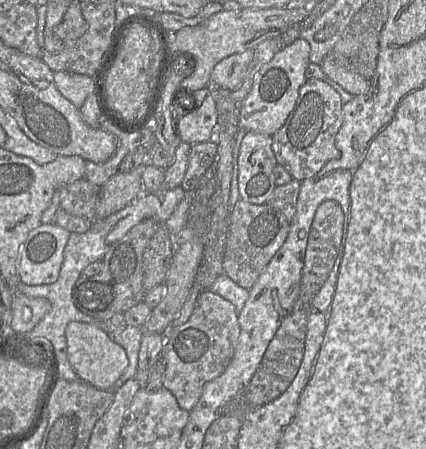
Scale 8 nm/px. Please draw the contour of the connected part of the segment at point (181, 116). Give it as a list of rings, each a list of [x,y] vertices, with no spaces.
[[[215,94],[205,95],[202,104],[193,111],[184,110],[180,104],[175,107],[175,129],[179,141],[196,145],[213,140],[217,131]]]

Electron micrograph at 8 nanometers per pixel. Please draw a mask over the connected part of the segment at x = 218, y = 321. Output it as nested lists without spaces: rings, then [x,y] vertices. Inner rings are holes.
[[[205,290],[198,297],[188,321],[168,331],[161,352],[165,365],[163,387],[189,412],[202,395],[204,385],[219,377],[234,355],[240,334],[238,312],[230,301]]]

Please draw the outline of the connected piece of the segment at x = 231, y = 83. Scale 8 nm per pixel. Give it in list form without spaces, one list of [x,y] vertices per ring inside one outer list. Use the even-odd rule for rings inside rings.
[[[246,50],[222,59],[211,72],[212,87],[224,90],[239,89],[252,58],[252,50]]]

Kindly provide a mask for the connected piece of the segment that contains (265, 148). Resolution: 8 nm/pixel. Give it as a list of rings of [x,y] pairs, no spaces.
[[[247,132],[241,142],[237,163],[240,199],[254,205],[266,204],[276,187],[274,168],[278,165],[272,137]]]

